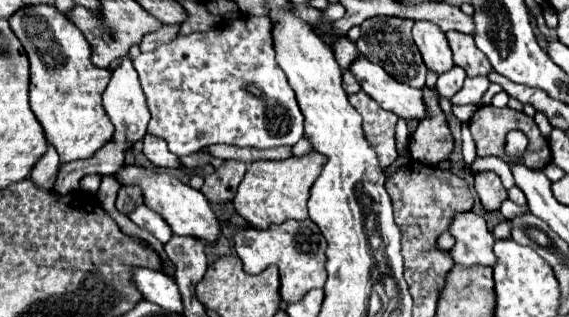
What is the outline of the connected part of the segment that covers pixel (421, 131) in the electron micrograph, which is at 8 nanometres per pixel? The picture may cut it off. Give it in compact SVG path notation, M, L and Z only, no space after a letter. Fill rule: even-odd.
M424 88L424 100L428 106L428 118L424 118L410 140L410 156L416 162L436 166L440 160L446 160L452 152L452 136L446 124L446 118L438 106L438 94Z

